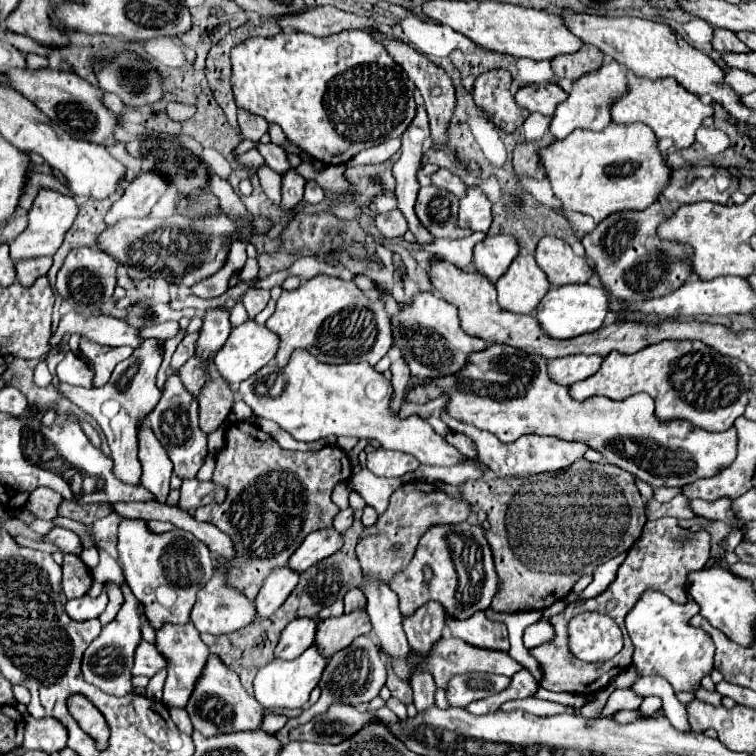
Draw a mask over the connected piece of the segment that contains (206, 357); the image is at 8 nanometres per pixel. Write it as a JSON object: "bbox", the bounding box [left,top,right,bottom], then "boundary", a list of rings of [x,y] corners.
{"bbox":[196,307,232,381],"boundary":[[[214,307],[214,309],[206,309],[202,313],[202,329],[200,329],[198,343],[196,343],[196,355],[204,363],[206,381],[212,381],[212,375],[214,375],[212,357],[222,349],[230,331],[232,331],[230,309]]]}

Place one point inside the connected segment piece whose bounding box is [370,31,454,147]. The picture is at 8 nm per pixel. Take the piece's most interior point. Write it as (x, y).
(432, 81)

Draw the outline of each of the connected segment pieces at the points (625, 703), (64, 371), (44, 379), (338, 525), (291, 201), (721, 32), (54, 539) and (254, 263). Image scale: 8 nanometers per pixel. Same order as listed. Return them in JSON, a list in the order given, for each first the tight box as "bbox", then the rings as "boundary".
[{"bbox":[604,689,642,717],"boundary":[[[614,689],[604,707],[604,717],[610,717],[620,709],[638,709],[640,703],[642,697],[638,697],[632,689]]]},{"bbox":[56,351,94,387],"boundary":[[[68,351],[64,361],[56,369],[58,379],[62,383],[72,383],[72,385],[84,385],[84,387],[94,387],[94,371],[90,363],[74,351]]]},{"bbox":[34,361,52,387],"boundary":[[[40,361],[40,363],[36,365],[36,369],[34,369],[34,385],[36,385],[36,387],[48,387],[50,381],[52,381],[52,373],[48,371],[46,363]]]},{"bbox":[334,507,354,533],"boundary":[[[348,507],[348,509],[340,511],[340,513],[334,517],[334,529],[336,529],[338,533],[344,533],[344,531],[352,525],[352,521],[354,521],[354,511]]]},{"bbox":[282,169,304,209],"boundary":[[[288,169],[282,173],[282,207],[290,209],[294,207],[304,193],[304,177],[300,177],[294,169]]]},{"bbox":[712,29,748,53],"boundary":[[[714,29],[714,37],[712,37],[712,47],[720,53],[726,51],[734,51],[734,53],[742,53],[748,51],[748,47],[736,37],[736,33],[732,33],[730,29]]]},{"bbox":[44,527,82,553],"boundary":[[[54,527],[50,529],[50,533],[44,535],[44,541],[50,545],[56,545],[58,549],[62,549],[64,553],[82,553],[82,541],[76,533],[72,533],[70,529],[64,527]]]},{"bbox":[239,258,258,283],"boundary":[[[248,258],[245,263],[245,266],[239,273],[239,283],[256,278],[258,275],[258,271],[258,261],[255,258]]]}]

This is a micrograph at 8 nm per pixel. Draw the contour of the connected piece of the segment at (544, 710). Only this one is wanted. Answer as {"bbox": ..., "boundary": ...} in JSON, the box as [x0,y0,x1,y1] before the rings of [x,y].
{"bbox":[500,697,576,715],"boundary":[[[530,697],[530,699],[520,699],[520,701],[506,701],[504,705],[500,705],[500,711],[502,709],[520,709],[520,711],[526,711],[526,713],[532,713],[532,715],[556,715],[556,713],[576,713],[574,707],[570,705],[562,705],[562,703],[554,703],[554,701],[542,701],[542,699],[536,699],[536,697]]]}

